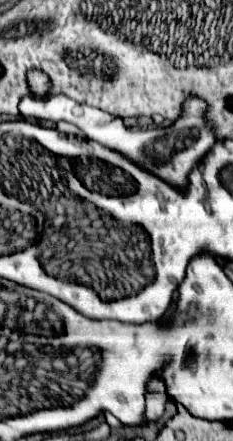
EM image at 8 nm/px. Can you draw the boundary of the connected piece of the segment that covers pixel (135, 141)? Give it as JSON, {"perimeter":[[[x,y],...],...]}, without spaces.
{"perimeter":[[[25,95],[19,101],[19,111],[25,119],[33,117],[33,119],[47,119],[47,121],[69,121],[73,125],[77,125],[87,139],[93,139],[109,149],[117,149],[121,153],[125,153],[129,159],[137,161],[141,167],[149,169],[151,173],[157,173],[161,179],[169,181],[171,185],[177,187],[185,187],[187,185],[187,175],[193,169],[193,165],[197,165],[197,161],[201,161],[201,157],[213,147],[213,143],[217,141],[215,131],[205,125],[205,115],[207,115],[207,101],[197,97],[197,95],[189,95],[183,101],[181,107],[181,117],[169,125],[169,127],[157,127],[157,129],[149,129],[149,131],[133,131],[127,129],[123,125],[123,121],[119,117],[113,117],[101,109],[89,107],[89,105],[79,105],[73,99],[65,97],[65,95],[47,95],[47,97],[35,97],[35,95]]]}

